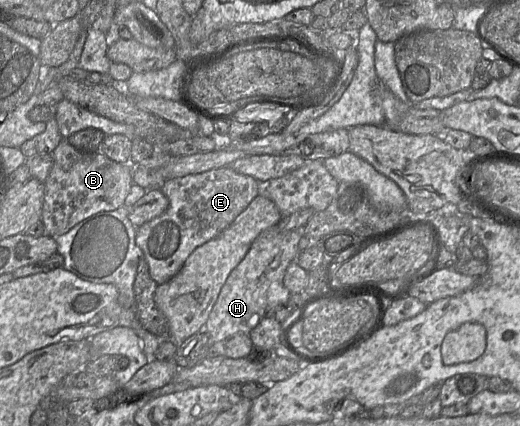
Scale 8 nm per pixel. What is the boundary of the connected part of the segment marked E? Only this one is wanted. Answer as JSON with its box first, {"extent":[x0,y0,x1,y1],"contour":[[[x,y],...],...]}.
{"extent":[135,167,258,285],"contour":[[[230,167],[165,180],[160,190],[169,200],[167,210],[138,227],[135,238],[151,278],[159,285],[176,275],[196,248],[221,234],[247,208],[258,195],[258,184]]]}

